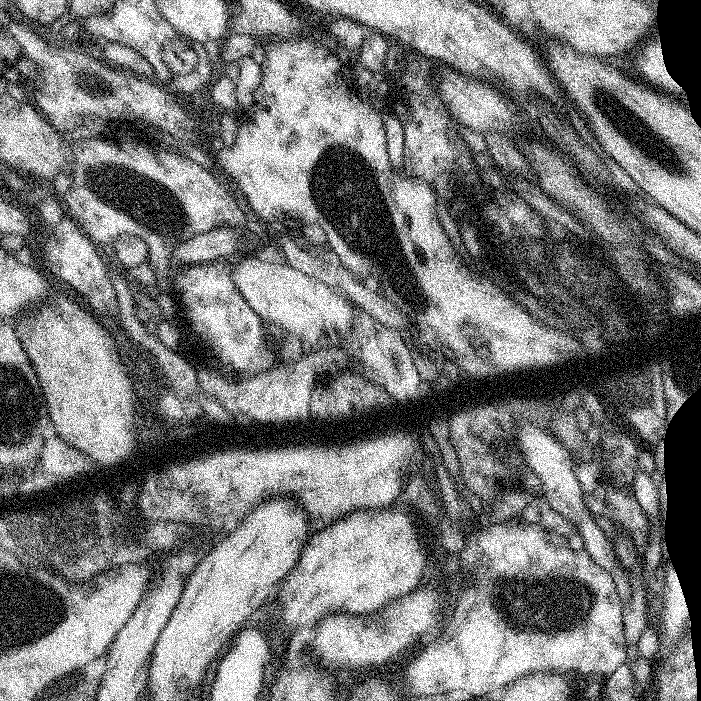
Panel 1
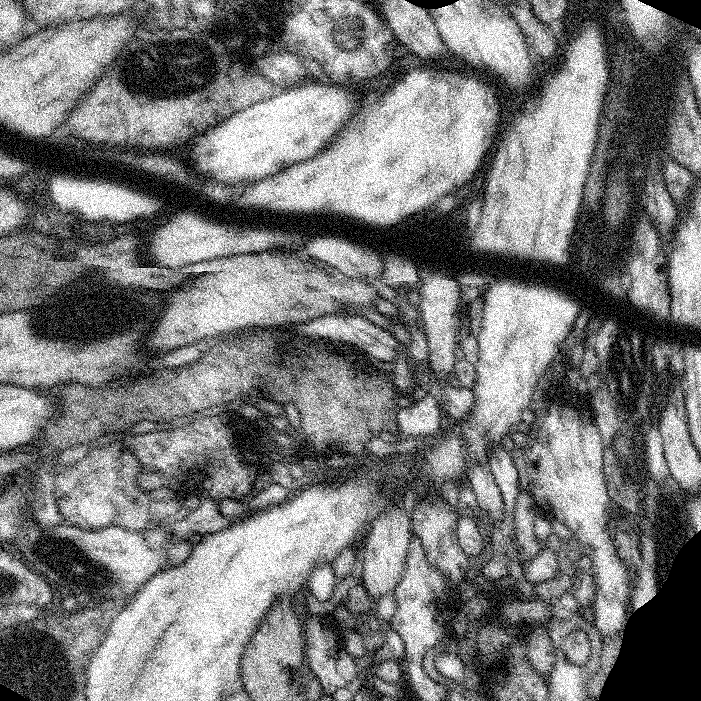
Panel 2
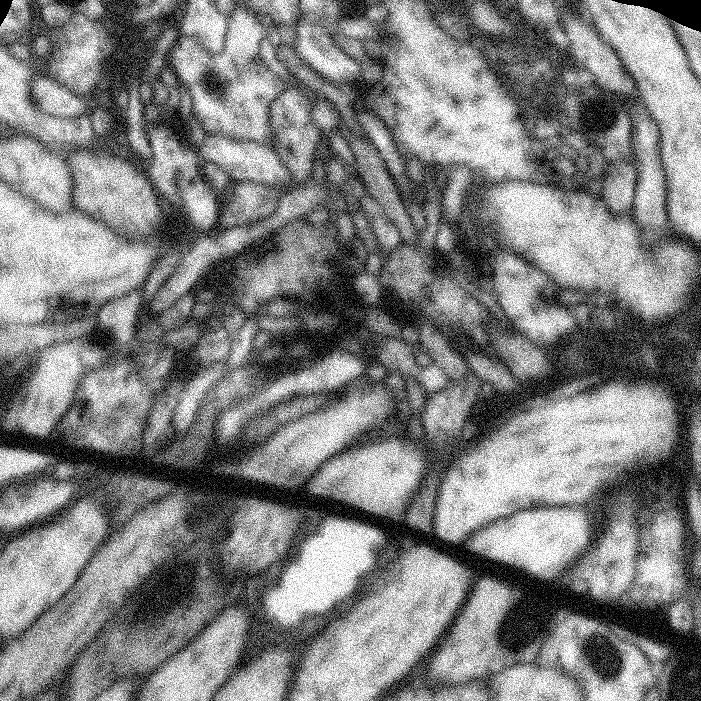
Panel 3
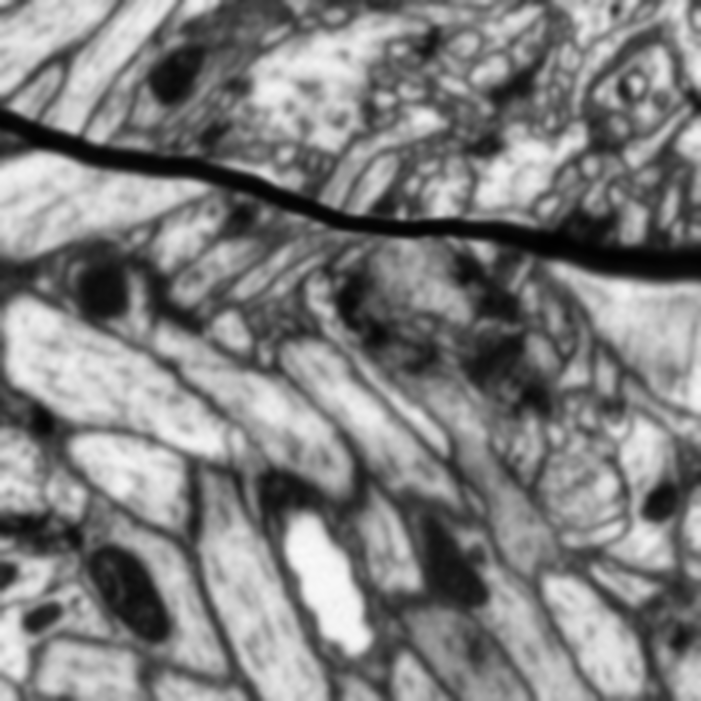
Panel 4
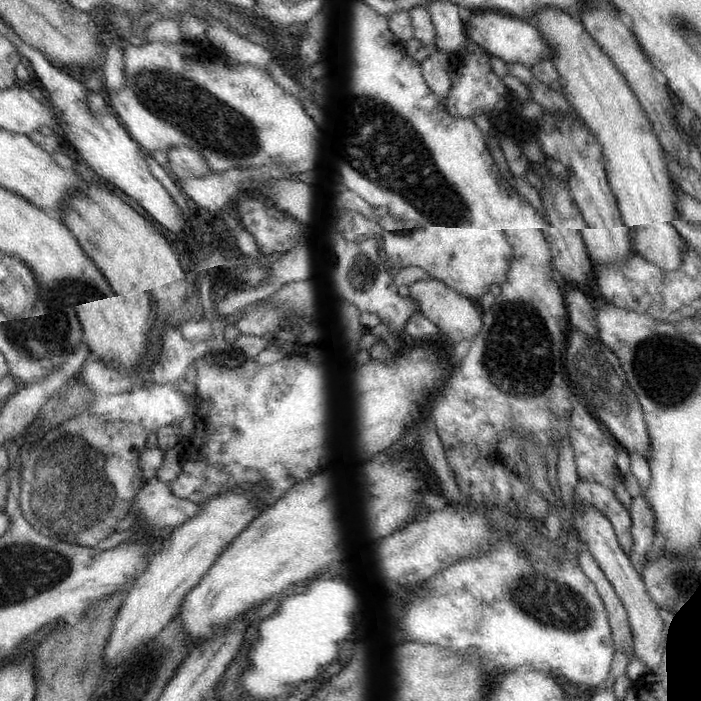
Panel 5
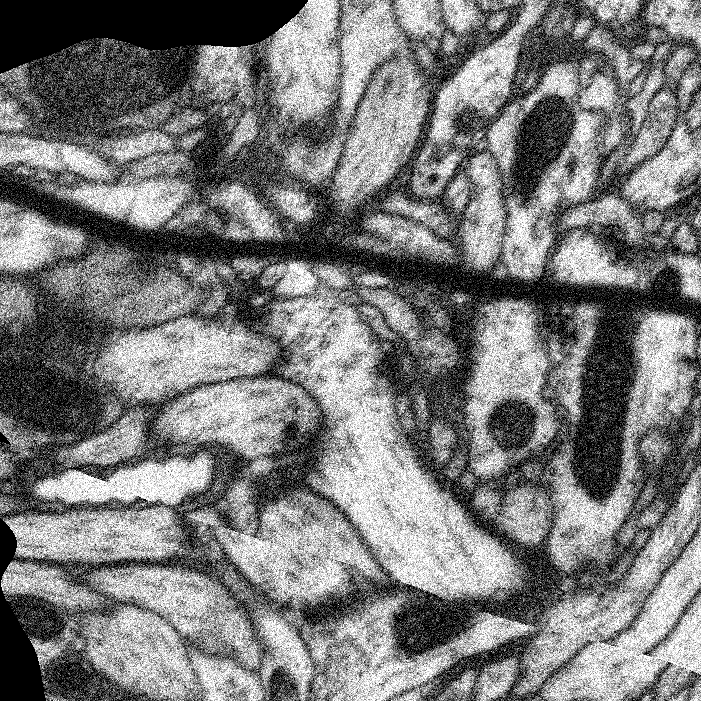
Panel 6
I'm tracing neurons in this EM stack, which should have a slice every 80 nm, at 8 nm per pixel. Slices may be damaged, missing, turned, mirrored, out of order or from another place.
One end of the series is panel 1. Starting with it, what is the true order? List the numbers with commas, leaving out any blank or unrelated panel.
1, 5, 6, 3, 4, 2

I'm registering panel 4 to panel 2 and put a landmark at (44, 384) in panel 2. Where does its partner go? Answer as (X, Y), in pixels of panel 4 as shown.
(518, 567)

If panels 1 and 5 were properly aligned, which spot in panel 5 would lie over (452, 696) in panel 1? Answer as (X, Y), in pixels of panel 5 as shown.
(434, 651)

